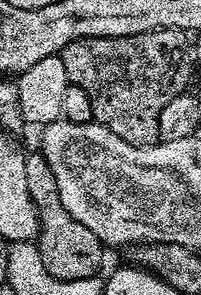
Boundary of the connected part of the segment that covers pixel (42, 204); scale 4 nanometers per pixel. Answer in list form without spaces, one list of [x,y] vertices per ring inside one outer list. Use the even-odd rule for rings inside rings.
[[[32,150],[32,153],[29,151],[25,155],[24,165],[26,166],[26,190],[30,190],[30,198],[34,202],[36,213],[40,219],[38,249],[46,270],[58,279],[90,278],[97,275],[101,271],[100,263],[104,260],[105,245],[100,243],[99,238],[92,231],[86,230],[86,226],[82,226],[82,222],[78,222],[78,218],[70,218],[70,210],[66,210],[66,206],[62,206],[62,198],[58,198],[58,182],[54,182],[54,174],[51,172],[46,158],[40,155],[39,151]]]

